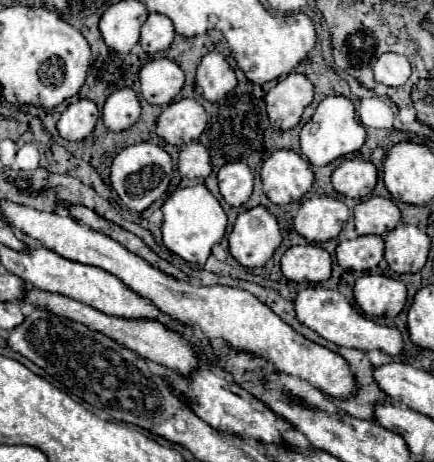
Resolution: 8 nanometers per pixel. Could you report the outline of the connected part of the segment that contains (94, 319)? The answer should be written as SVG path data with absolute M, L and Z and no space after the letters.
M29 289L25 293L25 301L35 303L39 307L47 307L53 313L59 313L59 315L69 317L73 321L81 321L83 325L89 325L91 329L97 329L97 331L105 333L107 337L115 339L117 343L137 351L141 357L147 357L147 359L151 359L151 361L155 361L155 363L159 363L159 365L163 365L163 367L167 367L171 371L181 373L181 375L189 375L197 367L197 363L199 363L197 353L193 351L191 343L185 337L181 337L177 331L171 331L165 325L161 325L159 321L125 321L125 319L109 317L109 315L105 315L105 313L101 313L101 311L81 303L81 301L75 301L71 297L65 297L65 295L59 295L59 293L37 291L37 289Z

